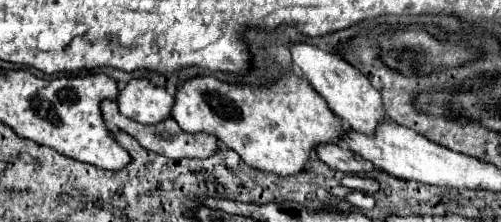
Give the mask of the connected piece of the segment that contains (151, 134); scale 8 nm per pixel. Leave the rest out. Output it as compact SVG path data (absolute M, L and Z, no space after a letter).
M106 99L102 101L100 105L100 111L102 111L102 117L108 125L112 127L118 127L120 131L132 135L144 149L148 151L154 151L154 153L160 153L164 157L170 157L170 159L182 159L182 157L210 157L210 153L216 153L216 137L214 135L208 135L208 133L186 133L178 127L178 123L174 119L164 119L160 123L154 123L154 125L142 125L138 121L130 121L128 117L122 117L118 113L118 105L116 101L112 99Z

